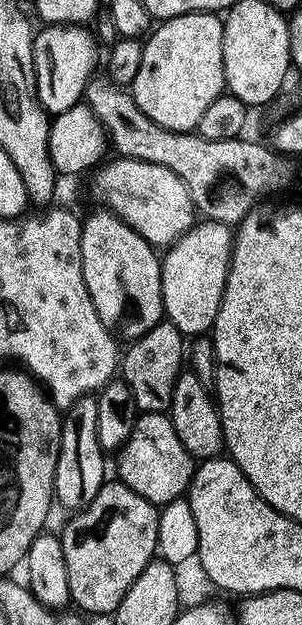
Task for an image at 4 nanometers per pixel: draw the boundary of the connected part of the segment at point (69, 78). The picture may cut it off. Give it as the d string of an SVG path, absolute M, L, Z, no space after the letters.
M45 25L41 28L33 40L33 79L39 103L53 116L79 105L83 99L86 83L94 72L96 42L83 25Z

